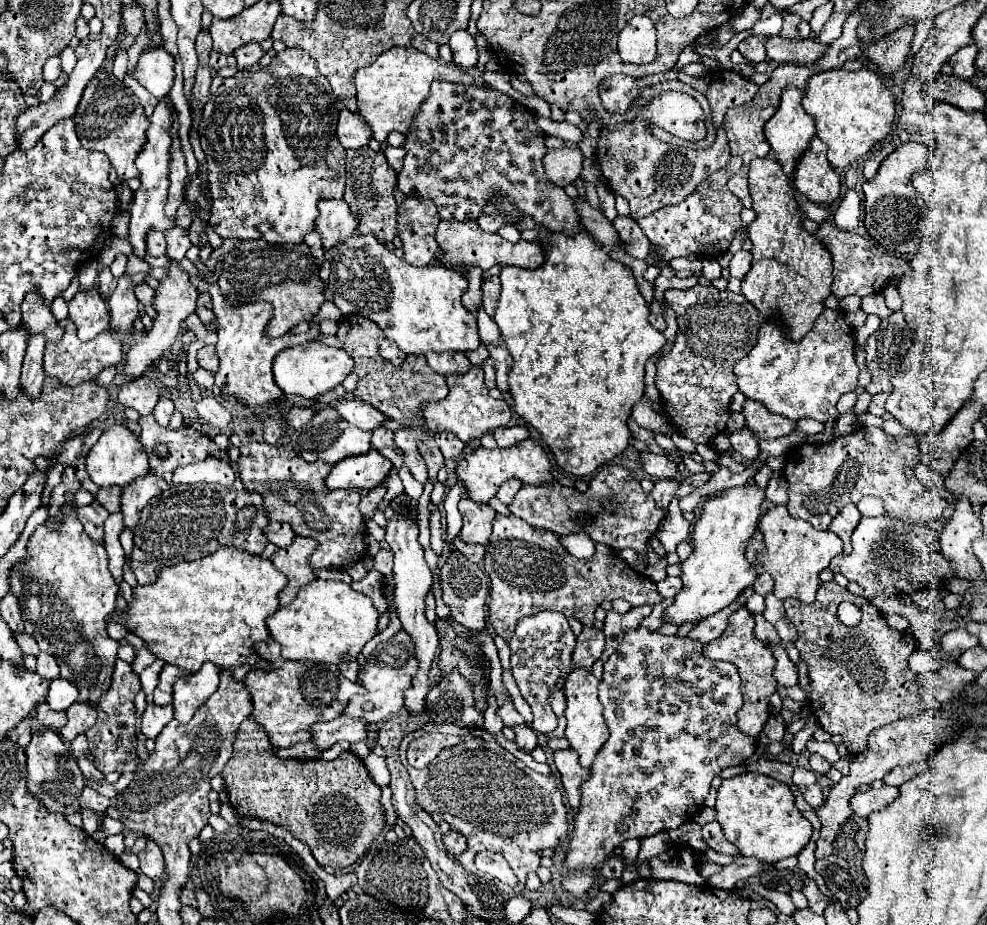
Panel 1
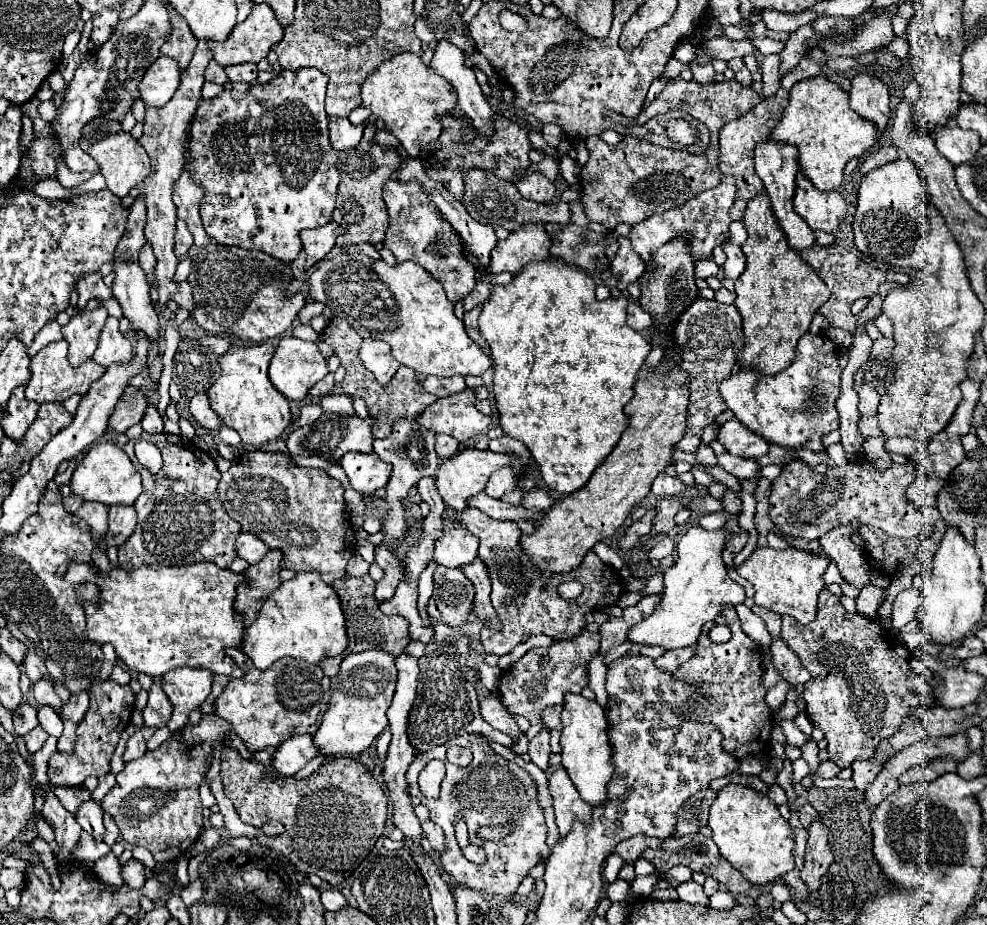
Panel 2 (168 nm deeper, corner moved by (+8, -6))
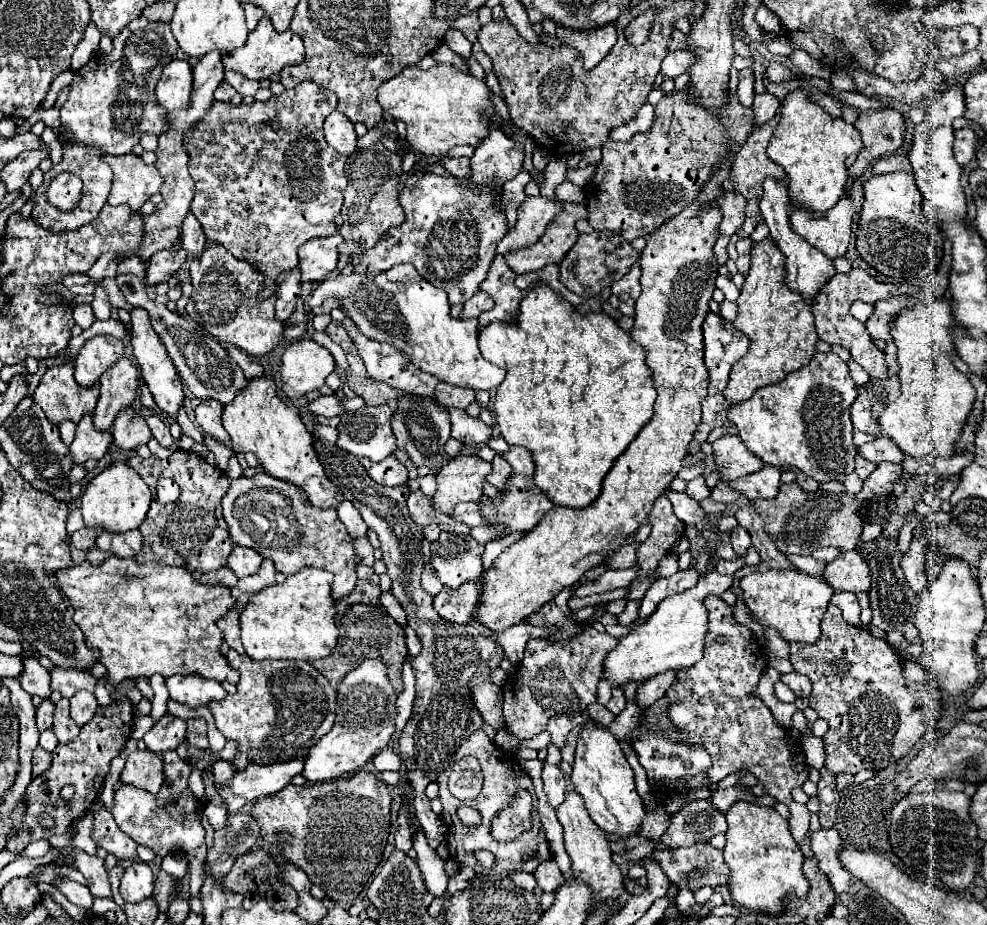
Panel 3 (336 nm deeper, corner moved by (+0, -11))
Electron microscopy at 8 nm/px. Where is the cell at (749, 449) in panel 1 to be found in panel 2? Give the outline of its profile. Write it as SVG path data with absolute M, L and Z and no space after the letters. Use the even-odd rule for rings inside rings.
M725 451L723 455L717 457L719 465L729 471L731 475L739 477L739 479L755 479L759 477L759 465L751 459L745 459L745 457L737 457L737 455L731 455L729 451Z

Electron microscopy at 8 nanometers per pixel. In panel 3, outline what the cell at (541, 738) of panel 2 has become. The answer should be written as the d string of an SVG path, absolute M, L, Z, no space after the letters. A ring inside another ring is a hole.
M551 764L543 766L543 784L545 784L545 794L549 798L549 804L553 806L553 810L559 808L559 804L563 804L565 800L565 792L567 792L567 782L563 776L563 770Z

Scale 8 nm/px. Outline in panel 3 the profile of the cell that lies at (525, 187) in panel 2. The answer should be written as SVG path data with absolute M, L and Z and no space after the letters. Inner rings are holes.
M527 196L525 202L517 210L517 224L513 230L507 232L507 236L497 244L497 254L505 256L509 252L533 246L545 232L547 224L553 220L555 214L559 214L561 204L545 200L541 196Z

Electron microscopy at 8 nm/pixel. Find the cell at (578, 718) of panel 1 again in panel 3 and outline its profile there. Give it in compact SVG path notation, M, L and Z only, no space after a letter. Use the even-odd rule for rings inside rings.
M593 720L587 722L579 734L571 782L575 786L575 792L583 796L591 820L603 832L617 834L619 838L639 834L641 822L645 818L645 808L641 796L635 790L633 770L613 734Z

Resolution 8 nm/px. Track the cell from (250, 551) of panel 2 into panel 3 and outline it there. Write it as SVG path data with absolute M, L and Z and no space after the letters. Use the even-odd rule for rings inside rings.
M235 546L227 558L227 568L231 568L237 578L243 578L243 576L255 574L261 562L263 558L257 552L251 552L251 548Z

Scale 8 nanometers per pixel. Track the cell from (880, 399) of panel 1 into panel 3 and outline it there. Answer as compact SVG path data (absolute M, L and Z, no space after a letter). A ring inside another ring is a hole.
M877 438L871 444L863 444L859 448L859 454L873 464L881 464L881 462L901 464L905 458L903 452L899 452L899 448L895 448L895 444L891 444L891 440L887 440L887 438Z

